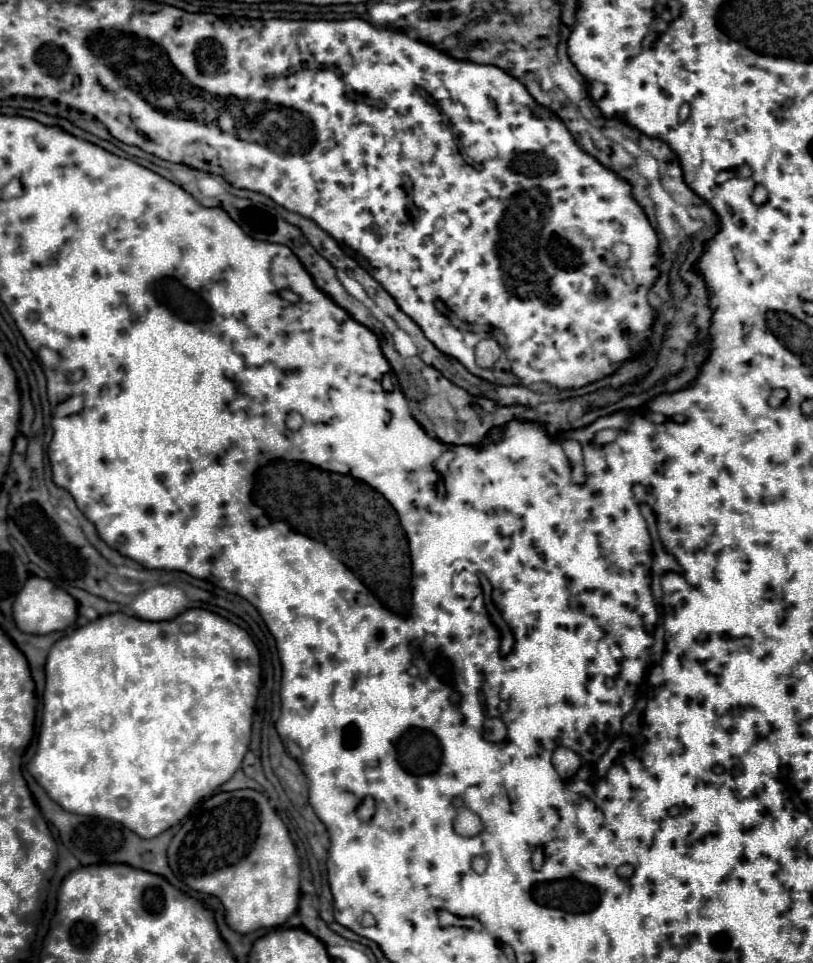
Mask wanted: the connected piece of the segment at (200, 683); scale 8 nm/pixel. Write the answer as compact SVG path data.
M191 608L181 612L173 620L163 620L163 622L147 622L141 618L125 616L123 612L99 616L97 620L77 628L73 634L53 644L47 656L45 676L47 676L47 684L43 694L43 722L39 732L37 754L27 764L29 774L47 790L47 794L57 804L61 804L69 812L85 814L85 816L95 816L95 786L99 786L99 818L109 818L113 822L119 822L125 828L139 834L141 838L159 836L161 832L183 820L201 798L213 796L215 790L221 784L225 784L235 774L235 770L239 770L243 756L249 748L253 708L259 694L259 650L243 628L209 610Z

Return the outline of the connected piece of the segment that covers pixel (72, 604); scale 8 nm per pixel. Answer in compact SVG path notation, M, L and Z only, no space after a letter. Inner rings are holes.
M31 576L25 582L23 590L19 592L19 598L15 600L13 618L17 628L27 634L49 634L49 632L65 630L77 620L77 600L65 590L61 590L59 586L55 586L51 580Z

